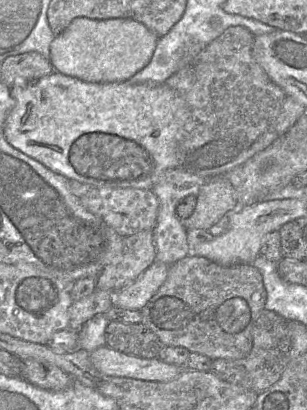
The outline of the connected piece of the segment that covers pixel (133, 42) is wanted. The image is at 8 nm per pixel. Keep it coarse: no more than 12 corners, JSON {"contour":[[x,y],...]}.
{"contour":[[76,18],[55,36],[56,71],[124,82],[158,39],[132,19]]}

